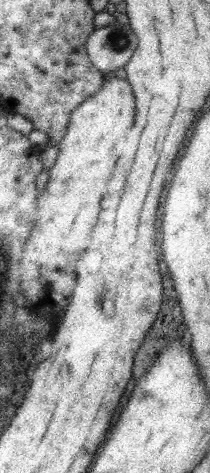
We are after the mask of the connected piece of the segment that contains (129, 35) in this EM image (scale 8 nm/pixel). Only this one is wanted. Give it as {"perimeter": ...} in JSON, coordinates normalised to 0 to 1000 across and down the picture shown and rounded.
{"perimeter":[[[562,44],[452,59],[414,85],[429,133],[500,161],[590,144],[652,106],[662,80],[614,51]]]}

